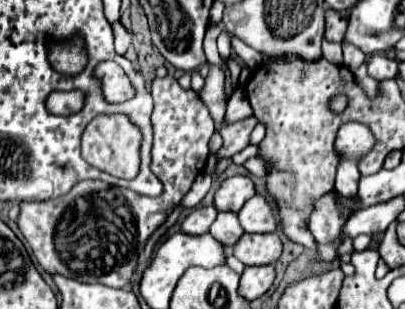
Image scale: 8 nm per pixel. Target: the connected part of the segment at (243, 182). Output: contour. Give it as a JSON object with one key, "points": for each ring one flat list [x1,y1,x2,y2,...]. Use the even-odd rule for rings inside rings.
{"points":[[249,175,245,177,229,177,221,183,219,191,215,193,215,207,217,211,239,211,245,201,255,195,255,183]]}

